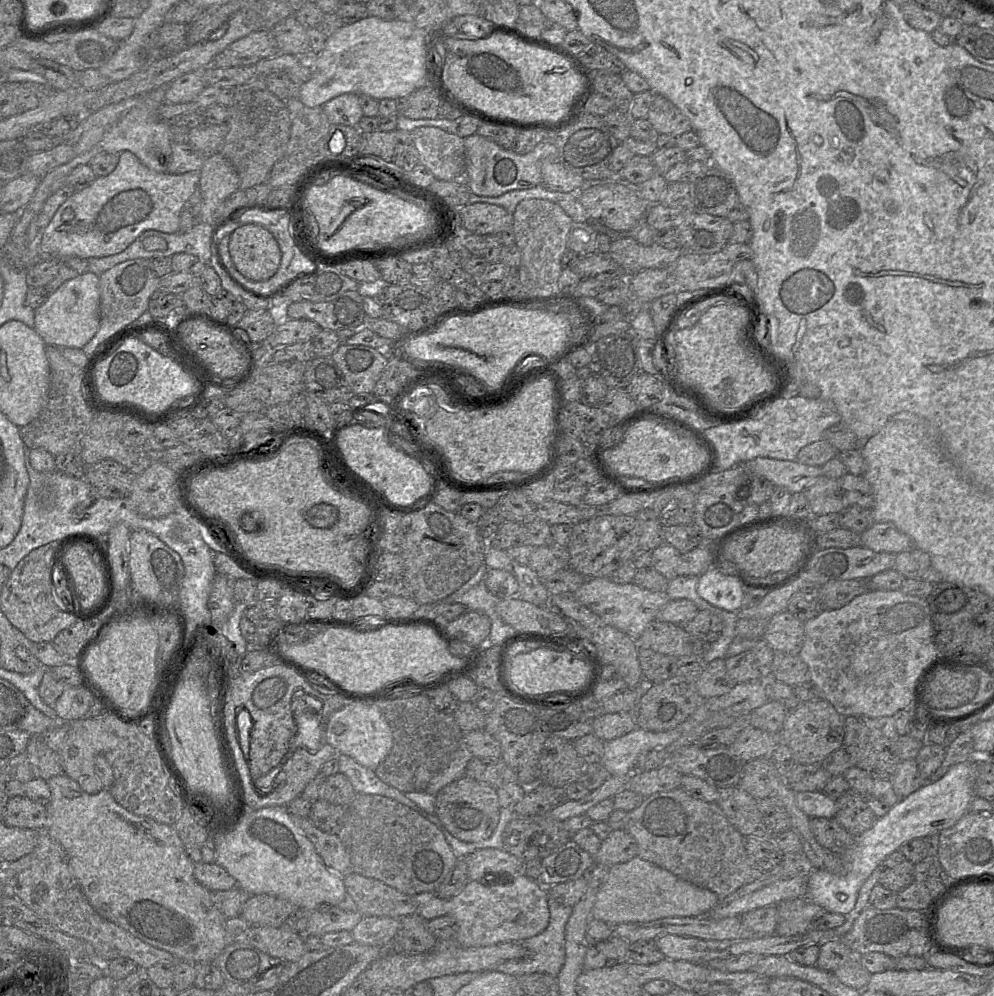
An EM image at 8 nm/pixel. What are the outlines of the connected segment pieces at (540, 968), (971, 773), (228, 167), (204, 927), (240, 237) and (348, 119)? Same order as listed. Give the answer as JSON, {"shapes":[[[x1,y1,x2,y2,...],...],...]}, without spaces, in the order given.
{"shapes":[[[550,897,548,898,548,907,550,918,546,929,533,937,520,941,520,944,527,949,527,956,503,962,495,968,495,971,517,977,532,973,558,976,565,961,565,926,571,915,572,907,561,905]],[[966,760,951,766,936,782,925,782,918,790,890,807,873,825,855,837,854,845,841,855,843,872,832,873,809,867,807,898,829,913,848,915,855,907,864,882,884,859,906,842,939,834,954,826,966,813,974,797,975,761]],[[220,153,206,157,199,172,202,208,198,214,198,222,211,224,211,216,215,210,239,190,239,176,233,165]],[[64,773,50,778,47,780,47,784,51,791,51,798,46,806,48,814,46,831,65,850,71,873,87,900,99,915,115,923,143,942,171,953,177,961,188,961,191,963,212,962,227,945,232,943,236,938,240,938,232,937,228,933,225,928,226,918,213,904,210,891,202,886,194,877,194,863,187,856,185,845,173,825,158,823,149,817,139,816,128,811,114,799,109,789,103,788,102,791,96,794,88,794,82,790,75,780]],[[258,224,237,228,230,236,228,249,238,272,251,281,266,281,279,268,279,245,272,233]],[[354,93,336,96,327,101,322,108,331,124,357,126,364,116,359,96]]]}

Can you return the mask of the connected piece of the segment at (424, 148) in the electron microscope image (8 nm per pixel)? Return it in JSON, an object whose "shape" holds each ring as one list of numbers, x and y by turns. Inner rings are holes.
{"shape":[[433,126,418,127,410,133,417,150,418,163,425,166,436,180,453,180,464,171,464,138]]}

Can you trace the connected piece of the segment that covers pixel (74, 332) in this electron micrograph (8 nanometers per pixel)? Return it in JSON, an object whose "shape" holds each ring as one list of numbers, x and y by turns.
{"shape":[[85,272,64,282,34,311,34,329,46,346,82,349,95,336,100,325,99,275]]}

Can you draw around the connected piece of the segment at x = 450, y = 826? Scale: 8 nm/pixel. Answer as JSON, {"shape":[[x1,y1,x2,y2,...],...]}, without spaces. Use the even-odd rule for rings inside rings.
{"shape":[[462,776,436,794,435,815,447,831,462,842,488,839,495,831,501,814,497,788,469,776]]}

